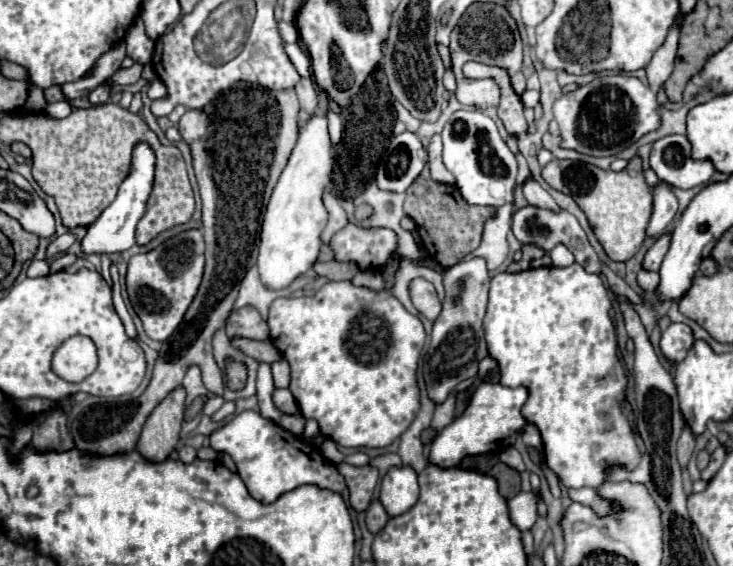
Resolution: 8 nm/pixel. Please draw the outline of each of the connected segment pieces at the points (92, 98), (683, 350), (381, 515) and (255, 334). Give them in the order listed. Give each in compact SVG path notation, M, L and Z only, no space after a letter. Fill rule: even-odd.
M109 82L101 84L88 95L88 100L92 105L106 103L110 98L111 88L112 86Z
M670 324L662 332L660 350L668 360L682 362L686 358L688 350L692 348L692 344L694 344L694 338L692 338L690 326L686 326L686 324Z
M372 500L368 512L366 512L366 526L370 532L380 532L380 528L384 528L384 524L388 522L388 514L382 506L380 500Z
M246 306L242 310L236 310L228 316L226 332L230 338L248 338L248 340L270 340L268 324L262 320L262 316Z

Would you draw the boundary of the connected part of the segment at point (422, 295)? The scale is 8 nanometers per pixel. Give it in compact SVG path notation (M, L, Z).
M424 278L412 280L412 284L410 284L410 296L412 296L412 304L416 306L416 310L422 316L426 316L432 322L440 316L442 304L440 304L440 300L436 296L434 286L428 280L424 280Z

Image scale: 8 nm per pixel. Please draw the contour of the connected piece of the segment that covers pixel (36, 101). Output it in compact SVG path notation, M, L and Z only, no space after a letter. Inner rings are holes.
M34 86L30 90L30 96L28 96L28 102L24 104L24 110L26 112L42 112L46 108L46 100L44 100L44 94L38 86Z

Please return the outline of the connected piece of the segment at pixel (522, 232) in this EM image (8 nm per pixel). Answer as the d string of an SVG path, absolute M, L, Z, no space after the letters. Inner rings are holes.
M526 206L526 208L518 208L512 216L512 230L516 234L516 238L522 242L522 244L536 244L540 246L542 250L550 252L556 244L564 244L576 258L576 262L580 266L584 266L588 272L592 274L600 274L602 272L602 262L598 260L594 248L590 246L588 238L586 238L586 232L582 230L582 226L578 224L578 220L568 214L566 210L560 210L560 212L548 212L544 208L536 208L536 206Z

